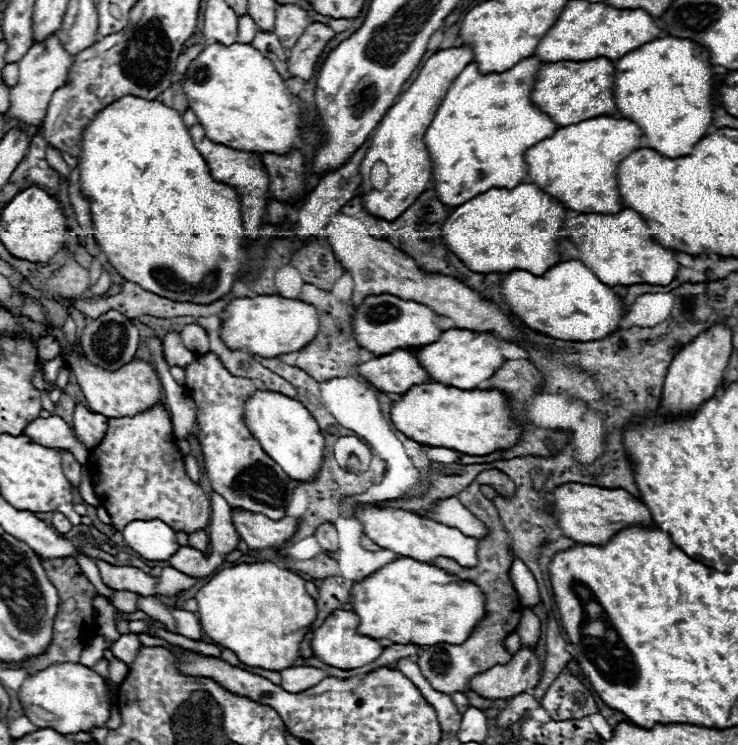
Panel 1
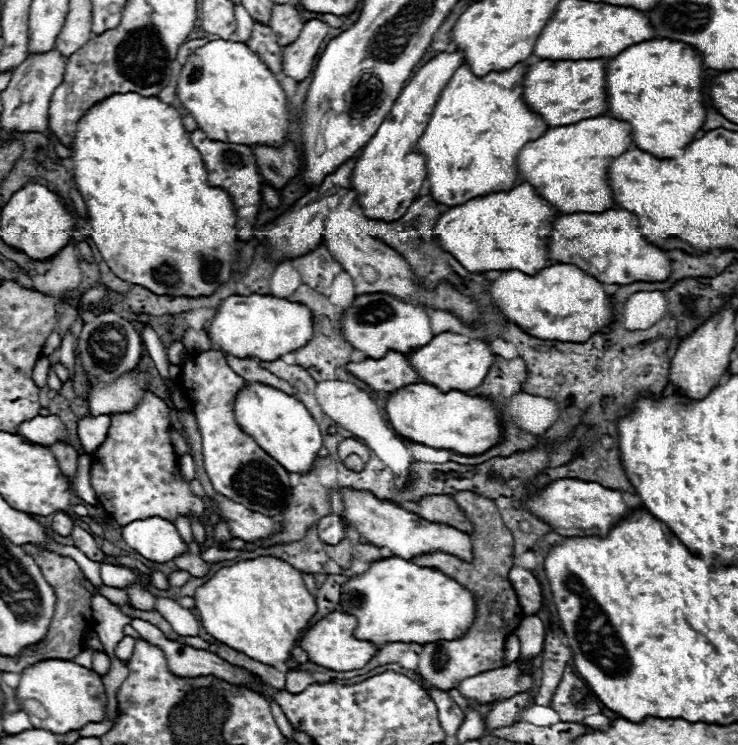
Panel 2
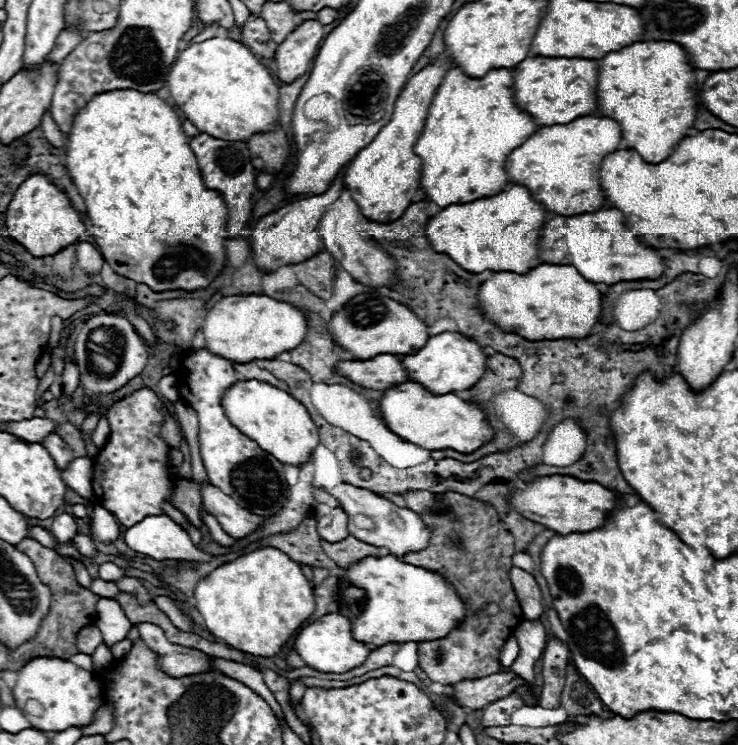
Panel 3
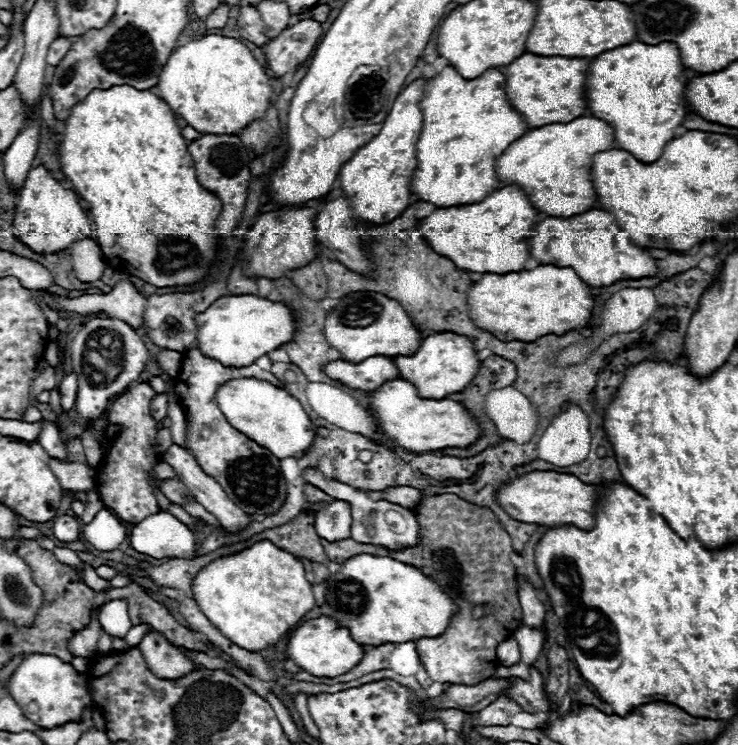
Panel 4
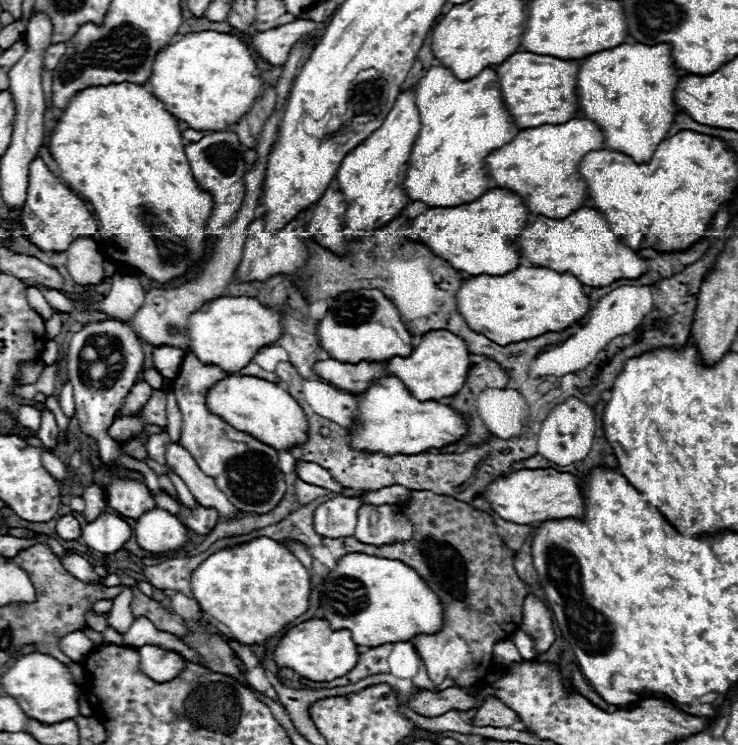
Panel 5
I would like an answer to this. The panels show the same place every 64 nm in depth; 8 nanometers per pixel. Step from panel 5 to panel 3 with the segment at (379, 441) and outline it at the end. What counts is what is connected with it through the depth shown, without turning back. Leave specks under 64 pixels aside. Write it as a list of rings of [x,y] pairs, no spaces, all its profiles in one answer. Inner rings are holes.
[[[404,382],[388,388],[380,400],[380,412],[390,432],[428,450],[452,448],[456,452],[470,454],[494,438],[490,420],[476,402],[462,400],[454,392],[436,396],[416,382]]]

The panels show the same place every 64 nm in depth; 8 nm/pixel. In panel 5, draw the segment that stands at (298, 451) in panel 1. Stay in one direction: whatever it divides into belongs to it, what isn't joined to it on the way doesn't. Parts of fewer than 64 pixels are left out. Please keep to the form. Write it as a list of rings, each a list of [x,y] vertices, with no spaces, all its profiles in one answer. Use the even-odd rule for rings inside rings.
[[[230,376],[210,388],[206,404],[214,414],[226,418],[230,426],[254,436],[276,452],[290,452],[294,446],[308,440],[308,420],[304,410],[286,390],[274,382],[266,382],[256,376]]]

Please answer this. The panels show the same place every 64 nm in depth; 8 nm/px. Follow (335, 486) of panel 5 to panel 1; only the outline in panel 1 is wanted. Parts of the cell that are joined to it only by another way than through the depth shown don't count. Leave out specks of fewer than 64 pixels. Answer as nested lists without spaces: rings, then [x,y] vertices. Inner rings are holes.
[[[370,506],[370,508],[360,508],[356,512],[356,518],[362,522],[364,534],[376,542],[378,546],[392,550],[400,556],[406,558],[414,558],[420,562],[434,562],[436,558],[450,558],[454,562],[458,562],[464,568],[474,568],[478,564],[478,540],[472,536],[462,534],[458,528],[428,520],[428,518],[420,518],[412,512],[404,512],[404,510],[392,510],[392,508],[378,508],[378,506]]]

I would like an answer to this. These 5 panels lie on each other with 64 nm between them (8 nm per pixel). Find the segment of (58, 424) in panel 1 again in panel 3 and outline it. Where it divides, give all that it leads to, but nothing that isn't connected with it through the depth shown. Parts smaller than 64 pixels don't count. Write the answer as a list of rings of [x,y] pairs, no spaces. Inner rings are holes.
[[[30,418],[26,422],[10,422],[4,432],[10,432],[26,442],[44,442],[50,432],[56,430],[56,424],[50,418]]]

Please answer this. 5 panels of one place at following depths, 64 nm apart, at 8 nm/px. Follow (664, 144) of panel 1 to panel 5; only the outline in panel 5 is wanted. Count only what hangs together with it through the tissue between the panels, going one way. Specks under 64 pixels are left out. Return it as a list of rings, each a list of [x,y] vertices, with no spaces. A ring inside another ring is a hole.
[[[640,42],[620,44],[610,50],[596,52],[588,56],[582,62],[582,70],[578,72],[578,100],[580,100],[580,114],[584,114],[588,120],[594,120],[606,136],[606,148],[624,152],[634,162],[648,162],[658,144],[668,138],[668,132],[674,124],[676,114],[680,108],[674,102],[674,90],[678,88],[682,76],[678,76],[678,68],[672,60],[672,46],[658,44],[658,46],[646,46]]]

